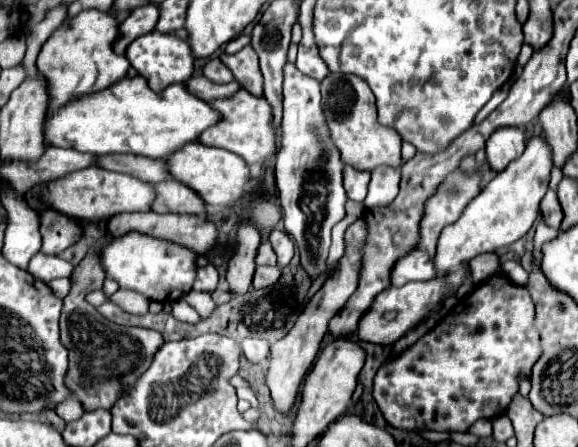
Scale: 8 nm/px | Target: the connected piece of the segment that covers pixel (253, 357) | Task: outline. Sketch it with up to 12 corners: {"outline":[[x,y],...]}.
{"outline":[[266,340],[242,342],[246,360],[262,364],[270,352]]}

